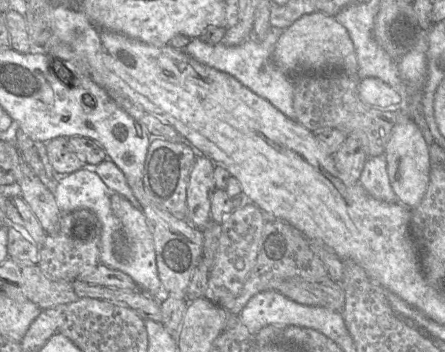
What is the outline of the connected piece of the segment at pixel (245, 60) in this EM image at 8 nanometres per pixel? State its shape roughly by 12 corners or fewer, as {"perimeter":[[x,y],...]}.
{"perimeter":[[283,29],[263,41],[183,50],[232,75],[295,120],[293,80],[273,61]]}

